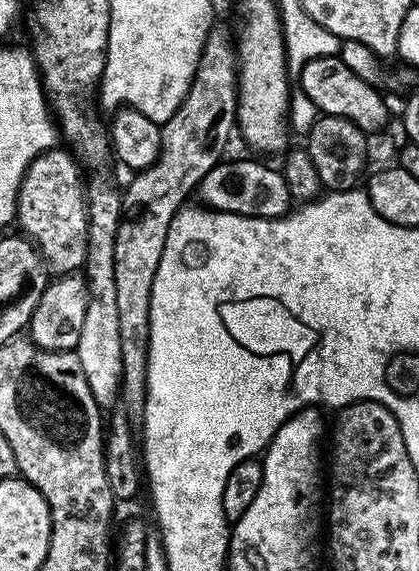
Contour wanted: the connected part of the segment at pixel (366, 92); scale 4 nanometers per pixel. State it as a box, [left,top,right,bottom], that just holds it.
[300,56,390,134]

